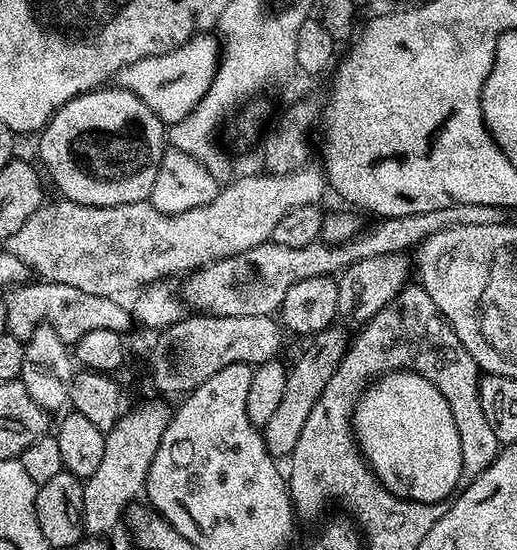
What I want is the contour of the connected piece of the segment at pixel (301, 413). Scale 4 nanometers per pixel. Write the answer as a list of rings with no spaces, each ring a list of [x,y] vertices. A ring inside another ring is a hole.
[[[335,325],[328,330],[313,336],[310,351],[306,351],[286,372],[286,384],[284,385],[284,398],[280,401],[275,415],[268,420],[268,425],[261,428],[262,439],[266,443],[268,453],[275,460],[285,460],[296,449],[296,441],[300,441],[300,433],[304,429],[304,421],[308,421],[308,413],[312,413],[312,405],[324,393],[324,385],[332,381],[332,373],[340,365],[348,348],[348,336],[341,331],[341,326]]]

